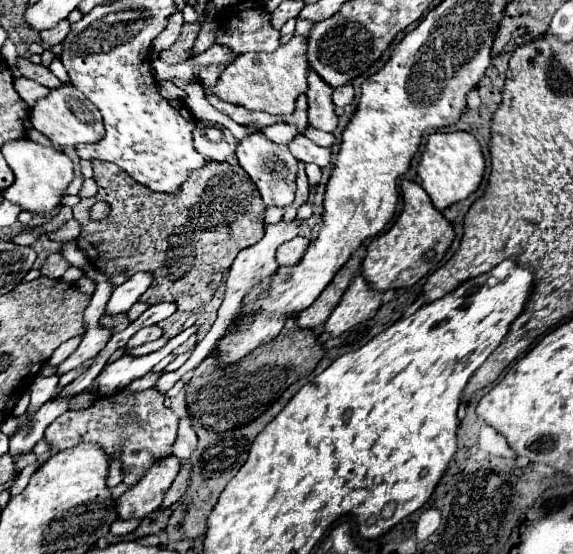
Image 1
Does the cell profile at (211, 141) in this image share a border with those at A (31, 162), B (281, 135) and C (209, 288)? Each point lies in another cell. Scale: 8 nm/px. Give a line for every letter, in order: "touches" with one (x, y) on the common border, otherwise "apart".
A: apart
B: apart
C: touches (217, 161)

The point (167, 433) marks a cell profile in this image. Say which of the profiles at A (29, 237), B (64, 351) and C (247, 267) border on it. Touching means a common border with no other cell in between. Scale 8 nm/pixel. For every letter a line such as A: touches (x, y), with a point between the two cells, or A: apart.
A: apart
B: apart
C: touches (157, 391)

